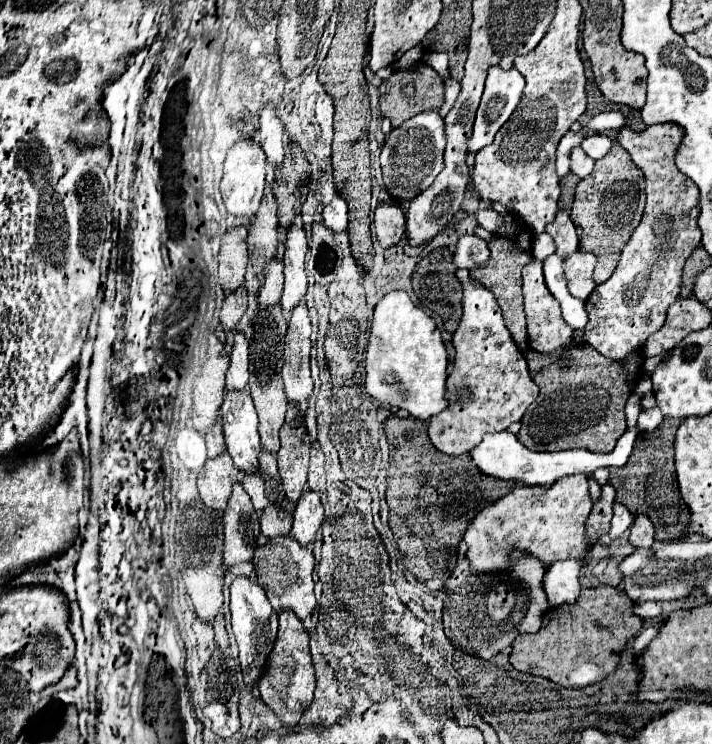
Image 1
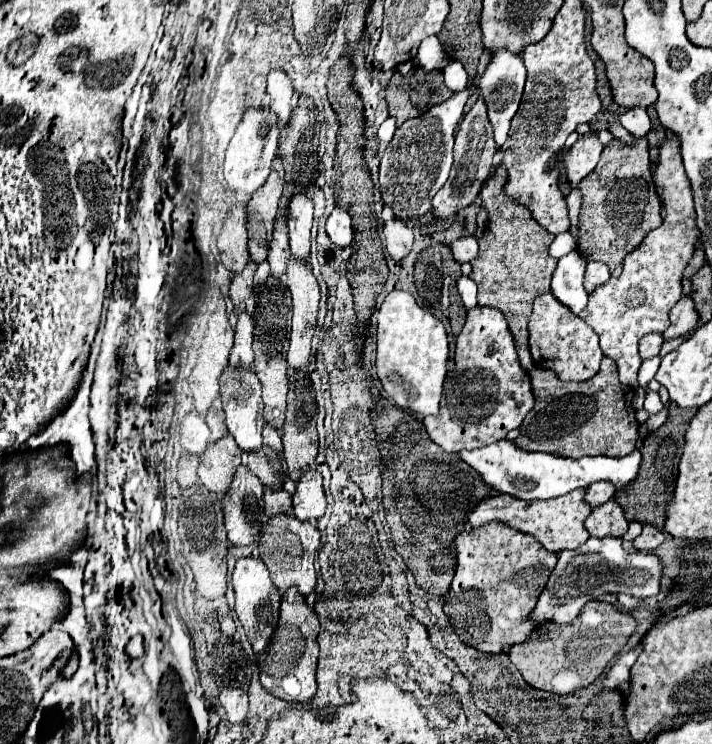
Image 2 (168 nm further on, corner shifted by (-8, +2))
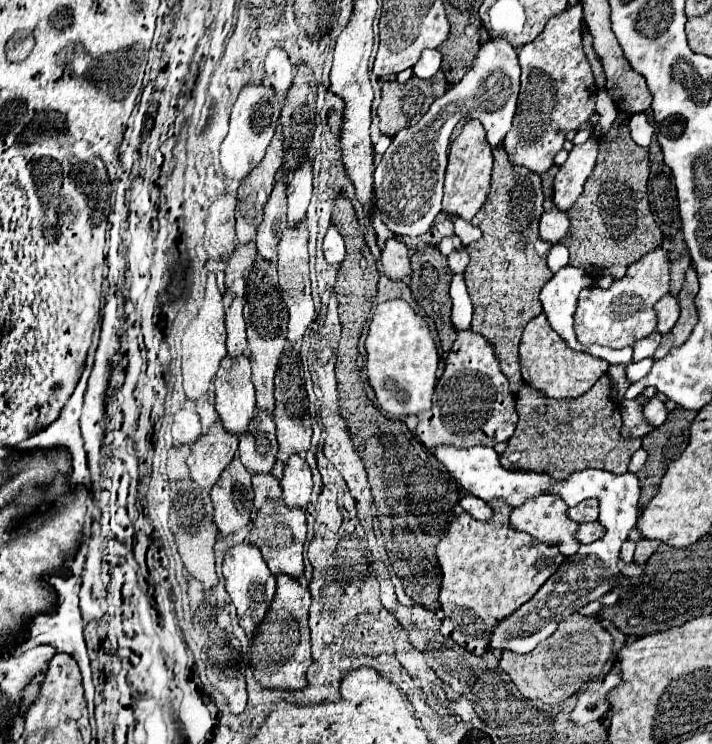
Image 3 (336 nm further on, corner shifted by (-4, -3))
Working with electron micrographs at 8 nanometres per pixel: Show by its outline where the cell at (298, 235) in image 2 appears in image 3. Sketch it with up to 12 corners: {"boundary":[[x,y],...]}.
{"boundary":[[311,162],[293,170],[287,184],[289,226],[305,218],[311,200]]}

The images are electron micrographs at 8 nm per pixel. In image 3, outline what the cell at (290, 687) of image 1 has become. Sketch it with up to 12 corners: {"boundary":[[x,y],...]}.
{"boundary":[[277,576],[251,638],[265,688],[303,690],[311,664],[309,588]]}

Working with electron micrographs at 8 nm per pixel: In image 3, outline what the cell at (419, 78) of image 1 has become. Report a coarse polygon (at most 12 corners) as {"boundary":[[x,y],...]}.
{"boundary":[[443,72],[429,80],[385,82],[379,132],[393,138],[413,126],[447,90]]}

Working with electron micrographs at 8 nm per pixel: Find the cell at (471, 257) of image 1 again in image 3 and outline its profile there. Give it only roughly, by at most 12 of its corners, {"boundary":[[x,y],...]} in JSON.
{"boundary":[[457,236],[439,242],[439,252],[449,256],[463,244]]}

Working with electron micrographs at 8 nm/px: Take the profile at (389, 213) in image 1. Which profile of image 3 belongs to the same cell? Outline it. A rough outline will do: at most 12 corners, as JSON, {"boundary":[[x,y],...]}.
{"boundary":[[385,242],[381,264],[393,280],[411,278],[409,250],[403,242]]}

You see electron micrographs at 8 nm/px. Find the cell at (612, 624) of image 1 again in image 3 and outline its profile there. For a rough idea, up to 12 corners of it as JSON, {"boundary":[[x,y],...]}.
{"boundary":[[575,612],[499,668],[525,698],[561,704],[601,674],[613,640]]}

